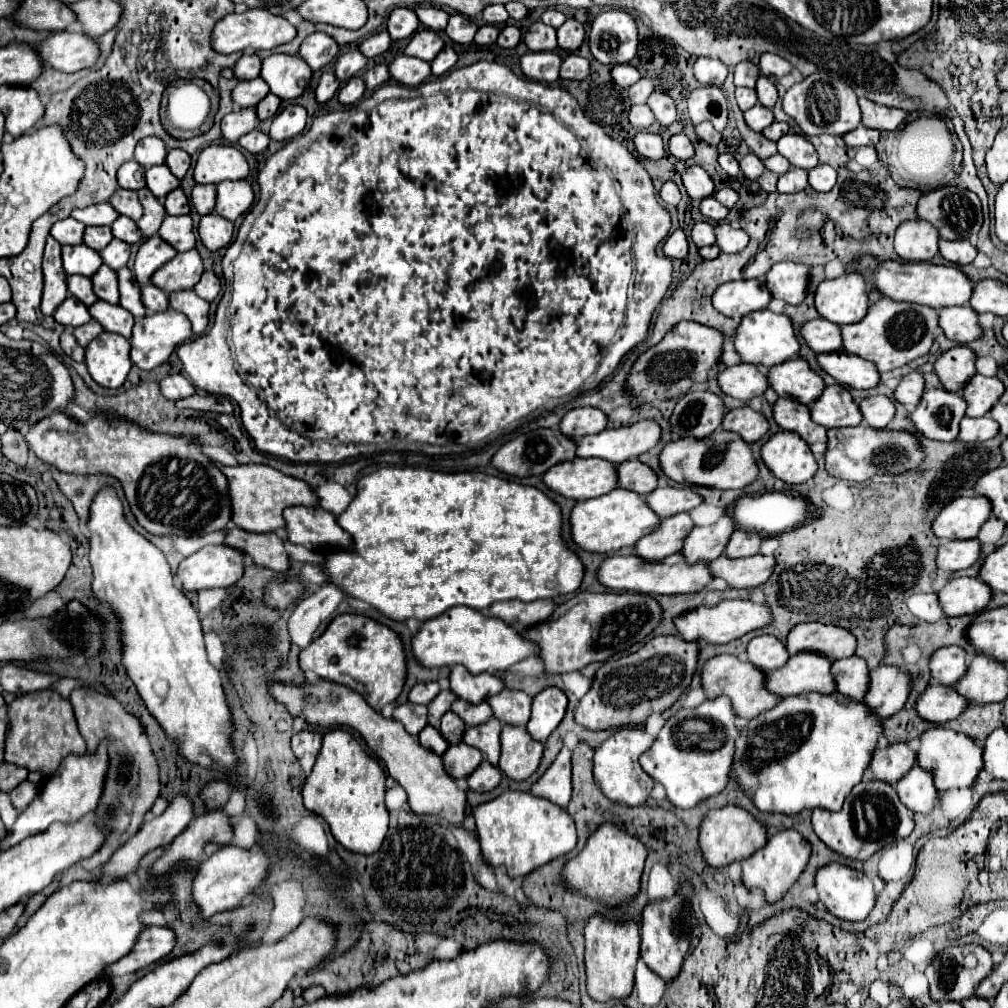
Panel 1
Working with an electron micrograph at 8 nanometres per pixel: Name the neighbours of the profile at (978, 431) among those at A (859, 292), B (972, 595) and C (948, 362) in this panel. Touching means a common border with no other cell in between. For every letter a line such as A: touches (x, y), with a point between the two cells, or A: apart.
A: apart
B: apart
C: apart

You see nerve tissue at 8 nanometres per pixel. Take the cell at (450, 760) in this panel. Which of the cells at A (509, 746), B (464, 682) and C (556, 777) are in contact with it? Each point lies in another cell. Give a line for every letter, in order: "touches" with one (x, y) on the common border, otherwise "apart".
A: apart
B: apart
C: apart

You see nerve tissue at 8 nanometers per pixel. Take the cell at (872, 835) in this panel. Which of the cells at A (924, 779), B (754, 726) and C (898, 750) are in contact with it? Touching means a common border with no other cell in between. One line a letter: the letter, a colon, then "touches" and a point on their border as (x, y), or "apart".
A: touches (901, 801)
B: touches (843, 801)
C: touches (881, 780)

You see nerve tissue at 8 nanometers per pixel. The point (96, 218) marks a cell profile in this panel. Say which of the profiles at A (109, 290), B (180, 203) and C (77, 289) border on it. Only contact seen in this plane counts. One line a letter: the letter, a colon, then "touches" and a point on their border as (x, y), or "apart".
A: apart
B: apart
C: apart

